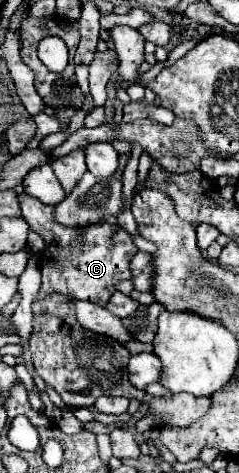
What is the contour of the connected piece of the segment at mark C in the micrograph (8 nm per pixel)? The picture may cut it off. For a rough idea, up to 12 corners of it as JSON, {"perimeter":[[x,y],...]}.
{"perimeter":[[27,193],[19,207],[47,243],[37,299],[105,305],[137,253],[119,225],[63,227]]}

